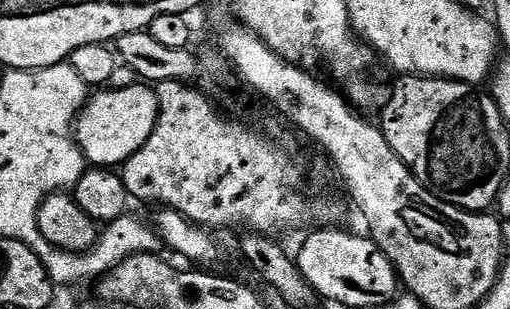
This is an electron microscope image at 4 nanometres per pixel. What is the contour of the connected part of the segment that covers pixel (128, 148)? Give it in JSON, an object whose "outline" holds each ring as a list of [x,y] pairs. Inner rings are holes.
{"outline":[[[138,83],[122,89],[106,88],[104,91],[94,92],[85,102],[75,122],[75,136],[90,166],[121,167],[127,159],[131,159],[131,155],[135,155],[135,151],[139,151],[139,147],[143,147],[143,143],[147,143],[156,122],[157,95],[148,84]]]}

